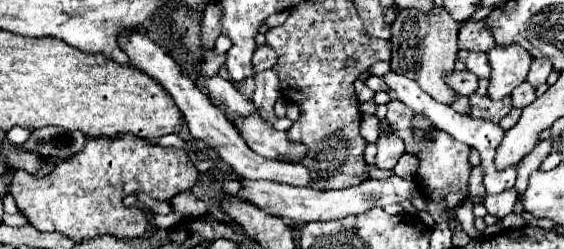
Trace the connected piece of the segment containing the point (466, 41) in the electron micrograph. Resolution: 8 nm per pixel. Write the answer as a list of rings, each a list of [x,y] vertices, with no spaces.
[[[465,21],[459,29],[459,49],[467,51],[489,51],[493,47],[493,35],[485,29],[483,21]]]

